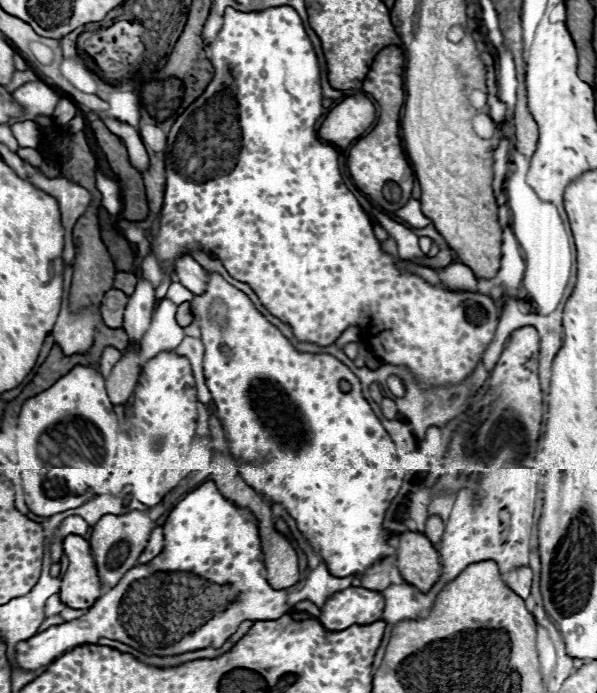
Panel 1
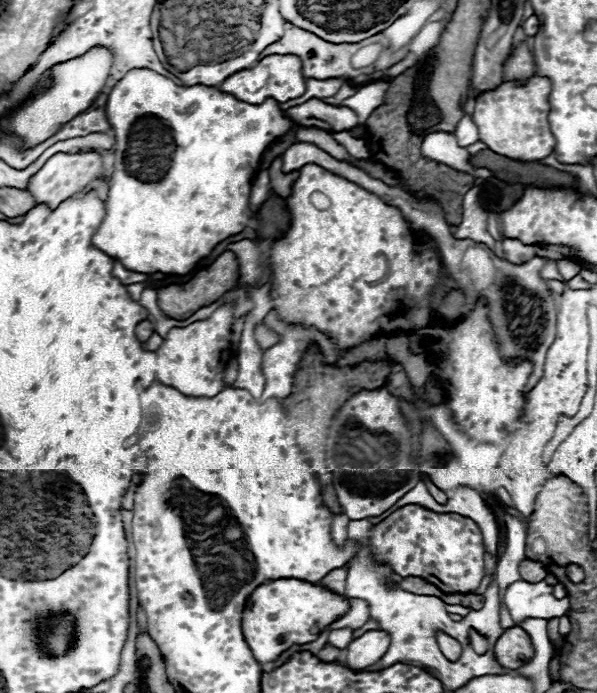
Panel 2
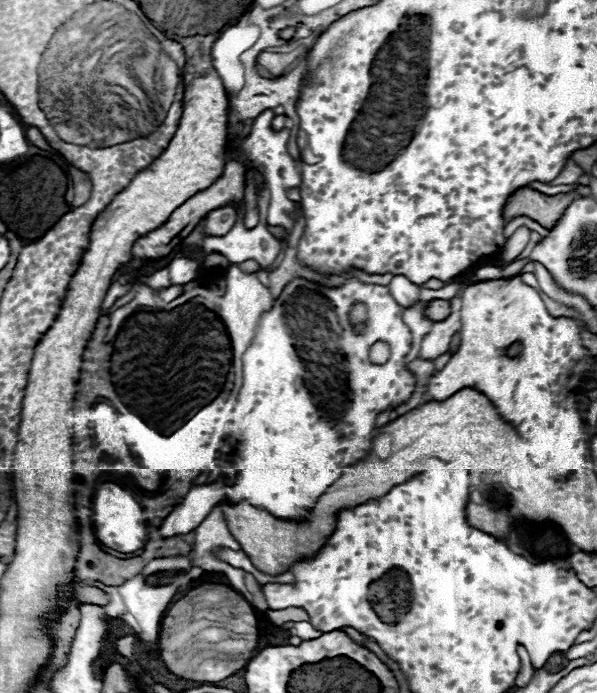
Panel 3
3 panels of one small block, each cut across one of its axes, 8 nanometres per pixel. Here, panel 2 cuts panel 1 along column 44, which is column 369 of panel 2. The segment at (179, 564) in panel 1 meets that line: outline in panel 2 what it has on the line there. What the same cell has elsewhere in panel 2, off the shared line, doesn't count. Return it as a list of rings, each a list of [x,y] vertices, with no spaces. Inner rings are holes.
[[[368,630],[360,638],[352,640],[346,654],[346,664],[352,670],[364,670],[378,662],[390,644],[390,636],[384,630]]]

